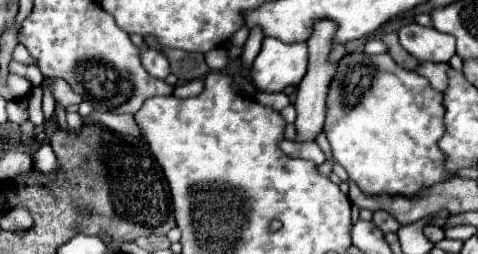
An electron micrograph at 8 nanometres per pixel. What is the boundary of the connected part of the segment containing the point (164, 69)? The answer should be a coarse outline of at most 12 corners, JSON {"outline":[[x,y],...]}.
{"outline":[[146,48],[140,55],[151,76],[165,78],[169,62],[155,48]]}

